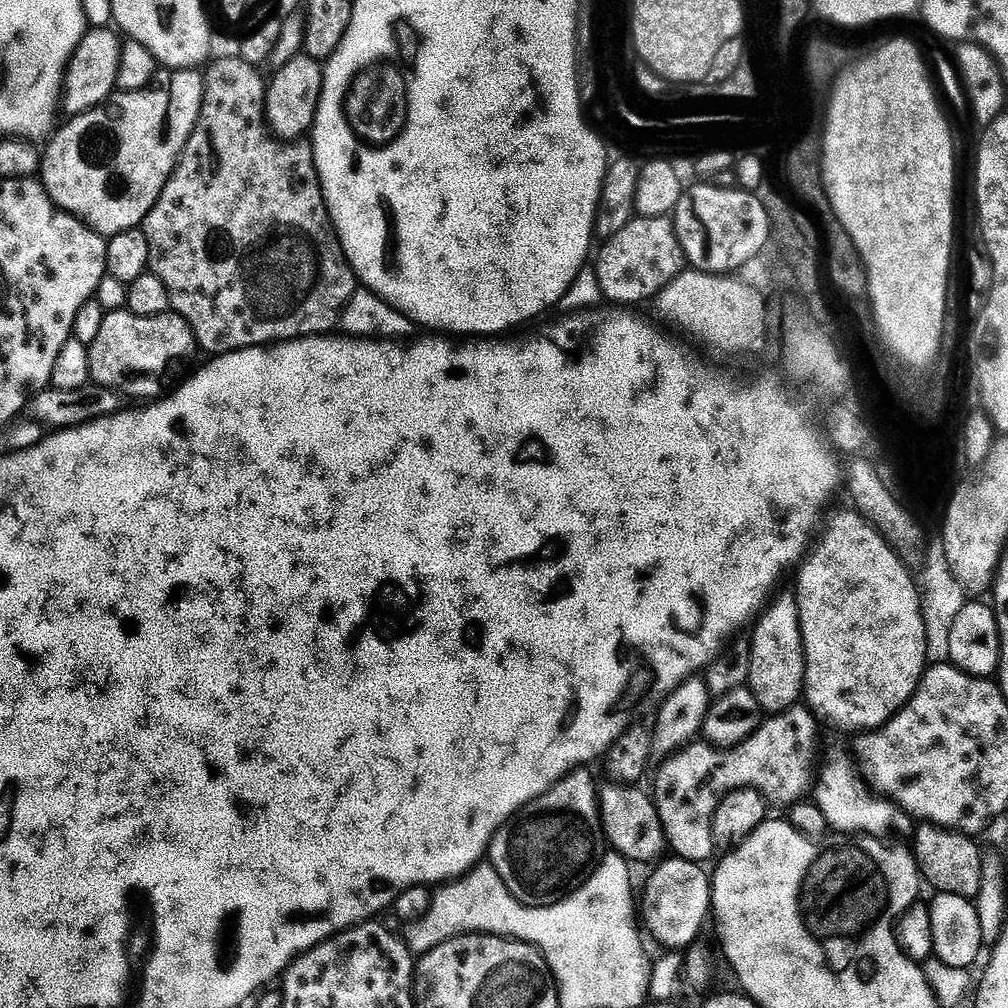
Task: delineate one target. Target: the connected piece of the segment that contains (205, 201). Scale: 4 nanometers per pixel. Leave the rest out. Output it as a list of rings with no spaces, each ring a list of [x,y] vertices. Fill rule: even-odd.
[[[191,133],[180,155],[180,161],[170,174],[158,202],[150,210],[150,214],[146,214],[142,225],[142,231],[146,234],[146,246],[150,246],[148,267],[162,282],[162,286],[166,286],[172,299],[171,311],[181,316],[191,326],[199,351],[209,352],[207,355],[215,358],[231,352],[240,352],[244,348],[275,346],[306,336],[331,333],[339,325],[340,311],[346,306],[348,299],[356,293],[358,281],[356,271],[352,269],[342,250],[336,227],[333,226],[328,213],[328,203],[324,201],[324,192],[320,189],[320,175],[316,172],[316,156],[312,153],[311,143],[307,139],[299,138],[289,142],[287,146],[276,148],[272,154],[256,154],[256,170],[238,170],[238,186],[220,186],[222,180],[214,180],[214,174],[208,174],[212,170],[208,168],[204,170],[204,166],[208,166],[206,156],[208,154],[198,154],[198,136]]]

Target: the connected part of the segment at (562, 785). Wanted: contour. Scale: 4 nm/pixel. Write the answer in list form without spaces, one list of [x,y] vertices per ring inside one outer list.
[[[591,771],[569,772],[548,792],[543,792],[528,805],[523,813],[525,824],[518,825],[513,832],[511,827],[501,828],[489,844],[487,859],[502,878],[506,890],[510,890],[510,894],[518,902],[531,908],[549,908],[574,895],[596,873],[596,866],[602,859],[600,843],[603,845],[606,837],[600,819],[598,788],[592,785],[592,776],[588,772]]]

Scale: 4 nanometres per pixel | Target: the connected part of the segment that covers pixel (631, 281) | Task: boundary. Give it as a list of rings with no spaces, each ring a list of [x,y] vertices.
[[[666,216],[633,218],[629,224],[622,226],[622,230],[618,230],[618,234],[607,237],[601,244],[604,245],[600,253],[598,248],[594,256],[594,267],[600,294],[605,301],[640,304],[651,296],[659,297],[666,285],[678,279],[686,268],[684,245],[676,236],[673,221]]]

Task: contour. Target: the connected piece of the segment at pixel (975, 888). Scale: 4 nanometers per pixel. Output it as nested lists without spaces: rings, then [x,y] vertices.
[[[923,823],[916,832],[916,868],[920,871],[923,883],[937,893],[954,894],[958,898],[975,901],[984,886],[985,853],[975,844],[973,837],[955,830],[938,828]]]

